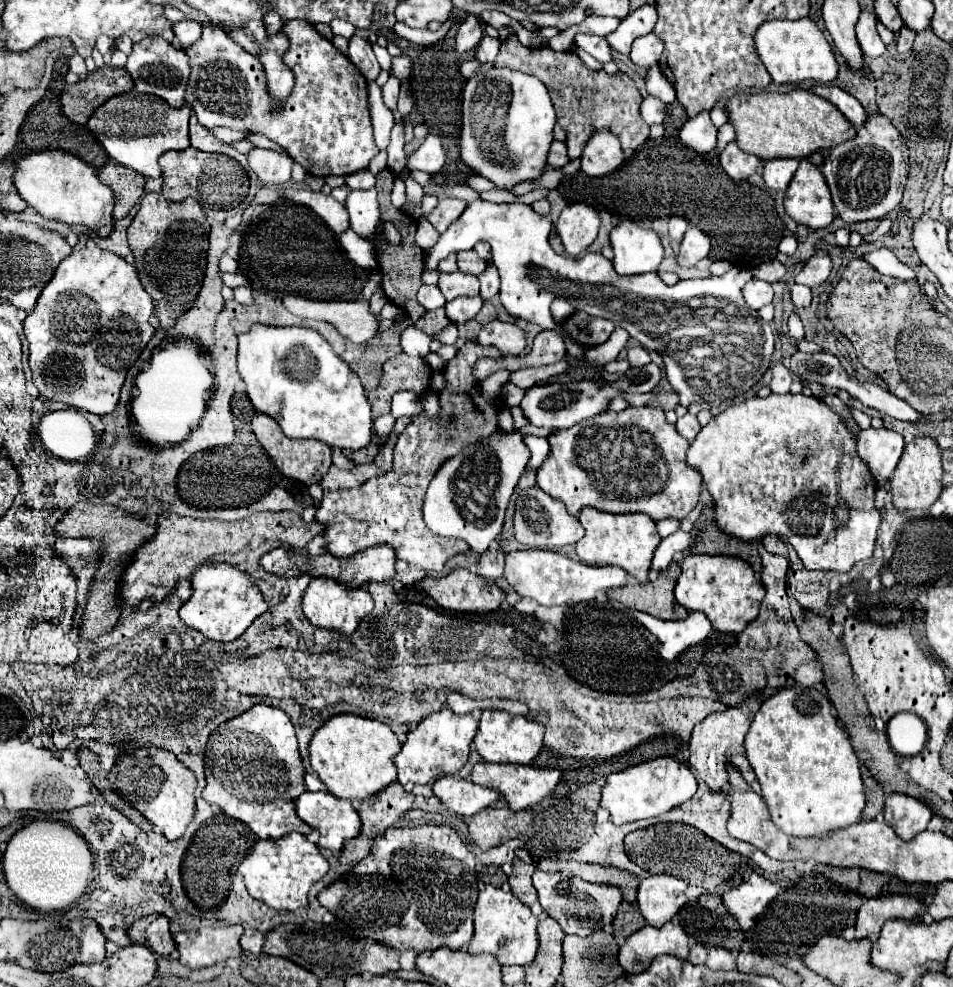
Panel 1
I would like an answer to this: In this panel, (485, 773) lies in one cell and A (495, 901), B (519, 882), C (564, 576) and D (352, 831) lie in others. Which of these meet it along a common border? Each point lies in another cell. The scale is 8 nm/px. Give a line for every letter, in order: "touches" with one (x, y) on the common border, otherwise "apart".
A: apart
B: apart
C: apart
D: apart

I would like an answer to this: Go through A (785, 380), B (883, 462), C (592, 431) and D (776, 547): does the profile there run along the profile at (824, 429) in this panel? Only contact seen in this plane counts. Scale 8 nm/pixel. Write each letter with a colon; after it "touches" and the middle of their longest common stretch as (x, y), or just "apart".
A: touches (780, 394)
B: touches (862, 460)
C: touches (693, 466)
D: touches (778, 538)

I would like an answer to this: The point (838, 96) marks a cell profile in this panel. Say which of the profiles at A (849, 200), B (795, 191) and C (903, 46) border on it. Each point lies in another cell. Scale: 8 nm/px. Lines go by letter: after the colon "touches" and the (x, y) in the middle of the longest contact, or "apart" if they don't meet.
A: touches (863, 124)
B: apart
C: apart

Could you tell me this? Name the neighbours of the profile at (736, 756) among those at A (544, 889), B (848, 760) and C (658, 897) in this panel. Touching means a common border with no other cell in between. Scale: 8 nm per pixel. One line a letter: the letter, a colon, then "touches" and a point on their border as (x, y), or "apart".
A: apart
B: touches (744, 743)
C: apart

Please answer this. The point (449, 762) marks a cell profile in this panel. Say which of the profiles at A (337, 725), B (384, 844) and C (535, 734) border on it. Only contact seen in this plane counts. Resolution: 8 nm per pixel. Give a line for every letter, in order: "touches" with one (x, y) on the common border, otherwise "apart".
A: touches (394, 763)
B: apart
C: touches (476, 729)

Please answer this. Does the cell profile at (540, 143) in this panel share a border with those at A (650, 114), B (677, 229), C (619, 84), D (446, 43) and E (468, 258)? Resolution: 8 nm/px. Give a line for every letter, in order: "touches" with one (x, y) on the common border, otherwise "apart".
A: apart
B: apart
C: touches (536, 78)
D: touches (459, 127)
E: apart

